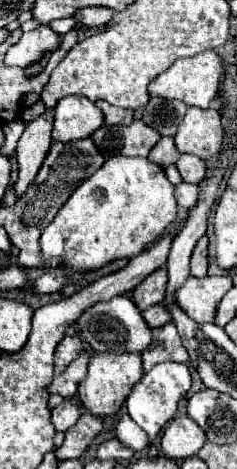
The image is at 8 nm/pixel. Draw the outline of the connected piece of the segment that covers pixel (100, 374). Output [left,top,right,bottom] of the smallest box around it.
[79,352,143,418]

